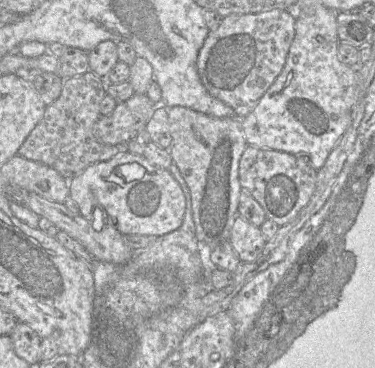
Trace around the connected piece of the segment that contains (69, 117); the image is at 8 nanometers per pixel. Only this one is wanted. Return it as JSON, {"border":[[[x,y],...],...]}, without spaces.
{"border":[[[92,71],[65,79],[60,96],[46,107],[43,118],[20,146],[17,155],[47,165],[70,180],[92,164],[128,152],[127,144],[107,145],[94,134],[101,117],[100,104],[107,95],[106,86],[106,81]]]}

